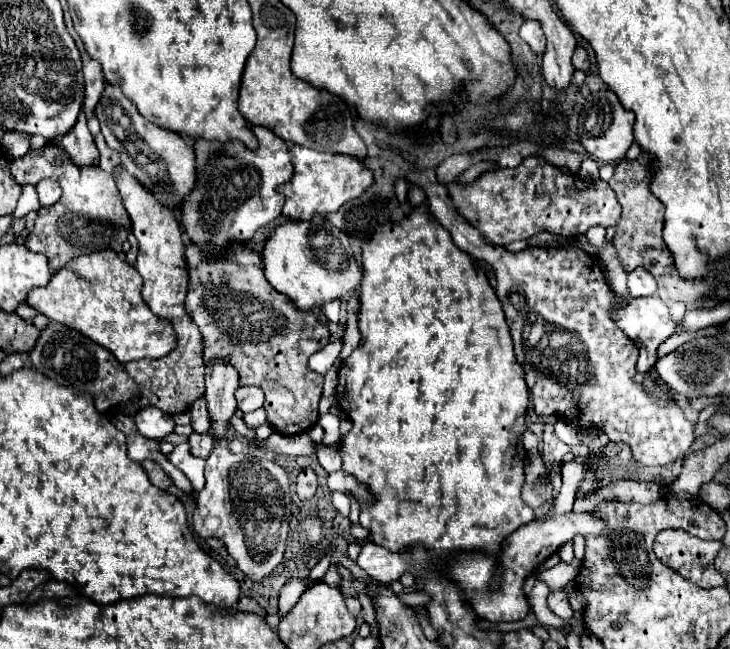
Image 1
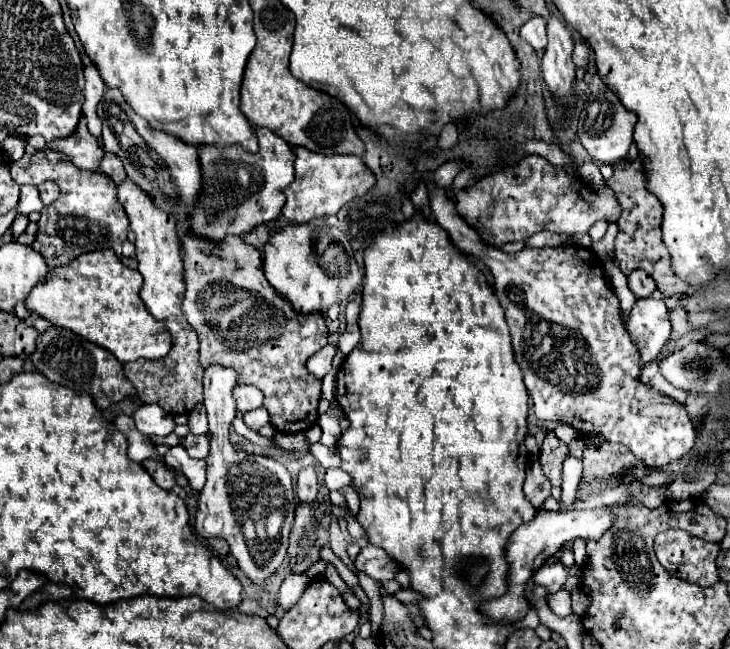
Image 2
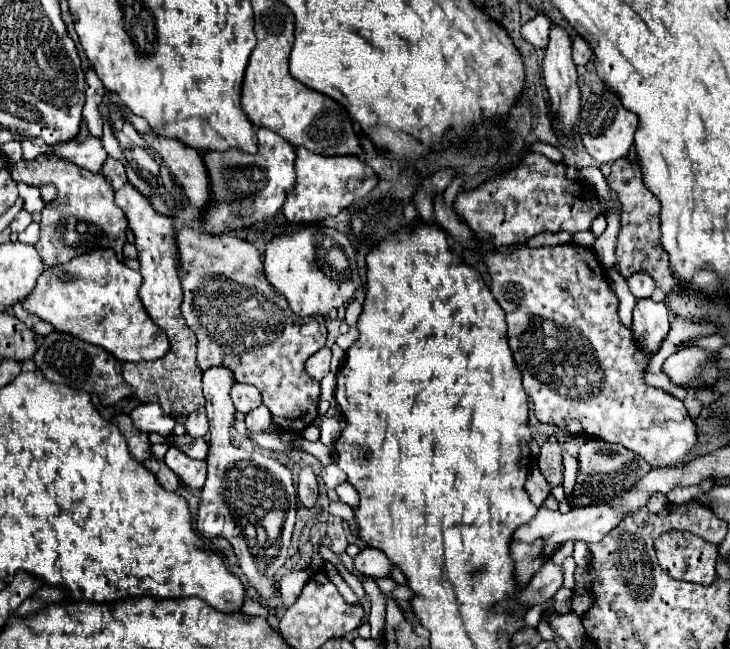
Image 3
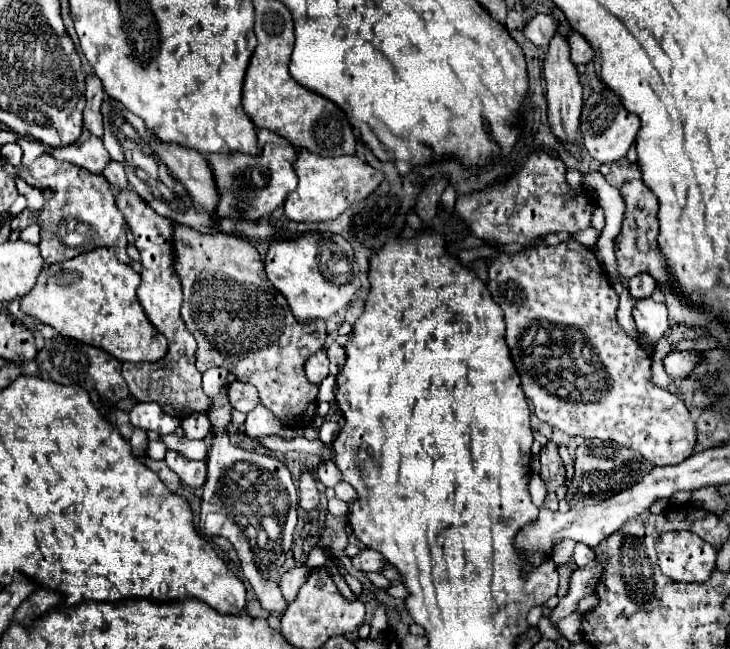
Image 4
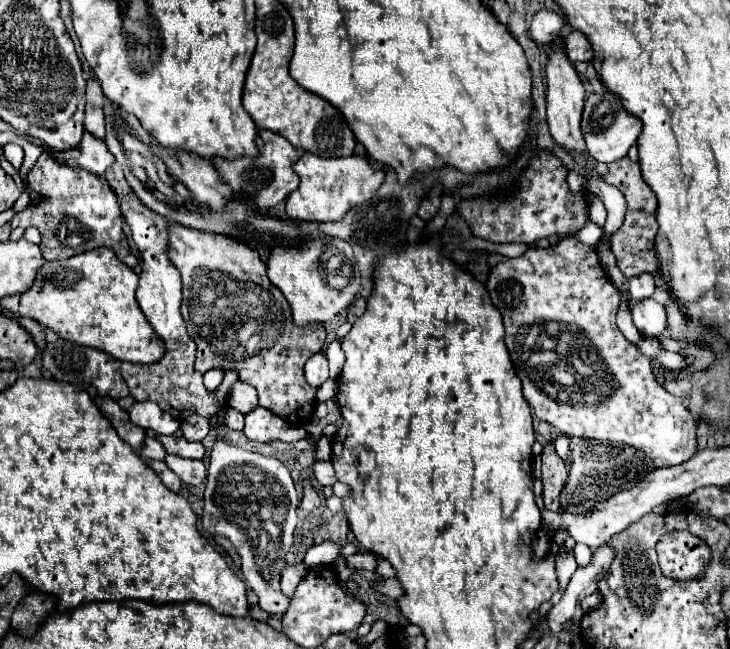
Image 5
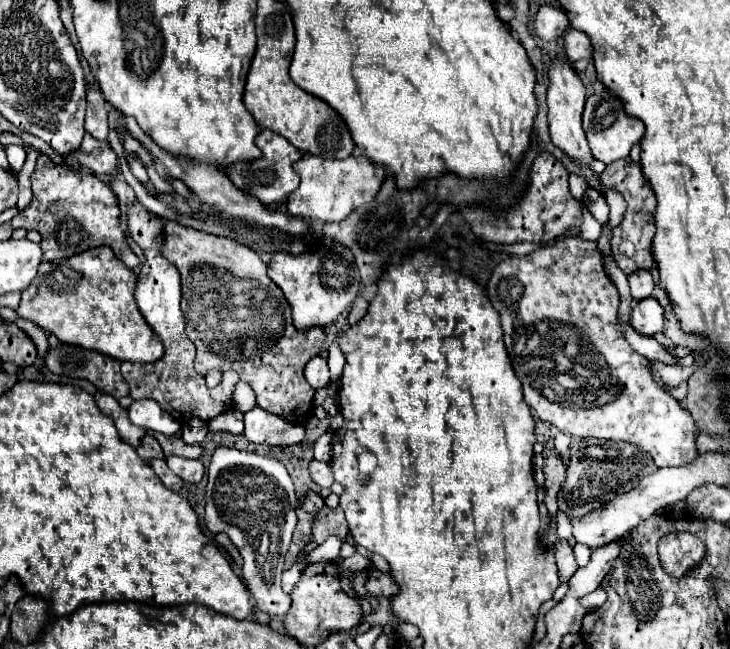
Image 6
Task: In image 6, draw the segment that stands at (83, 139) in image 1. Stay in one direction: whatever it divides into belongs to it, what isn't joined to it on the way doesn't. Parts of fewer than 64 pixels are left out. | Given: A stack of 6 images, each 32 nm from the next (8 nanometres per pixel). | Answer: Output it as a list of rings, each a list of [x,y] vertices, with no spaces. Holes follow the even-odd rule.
[[[88,134],[84,136],[84,144],[80,144],[80,148],[72,152],[72,156],[80,166],[88,168],[100,178],[116,172],[116,162],[118,162],[116,154],[110,150],[106,142],[100,144],[100,140],[92,140],[92,136]]]

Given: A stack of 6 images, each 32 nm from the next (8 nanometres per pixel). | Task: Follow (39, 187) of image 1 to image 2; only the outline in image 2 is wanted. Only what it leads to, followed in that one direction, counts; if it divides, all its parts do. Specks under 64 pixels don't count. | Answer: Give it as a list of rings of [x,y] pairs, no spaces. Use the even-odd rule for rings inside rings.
[[[52,182],[40,184],[40,200],[42,200],[44,206],[56,202],[58,196],[60,196],[60,188],[56,188],[56,184],[52,184]]]

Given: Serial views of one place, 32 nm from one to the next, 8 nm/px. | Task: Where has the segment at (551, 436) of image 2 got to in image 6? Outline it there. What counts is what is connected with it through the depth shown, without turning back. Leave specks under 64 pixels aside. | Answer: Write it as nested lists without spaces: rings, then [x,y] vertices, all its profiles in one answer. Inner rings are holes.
[[[546,452],[546,462],[544,462],[544,468],[542,470],[544,470],[544,488],[546,488],[544,504],[548,508],[548,512],[556,514],[558,512],[556,494],[560,490],[560,484],[564,482],[566,464],[554,452]]]

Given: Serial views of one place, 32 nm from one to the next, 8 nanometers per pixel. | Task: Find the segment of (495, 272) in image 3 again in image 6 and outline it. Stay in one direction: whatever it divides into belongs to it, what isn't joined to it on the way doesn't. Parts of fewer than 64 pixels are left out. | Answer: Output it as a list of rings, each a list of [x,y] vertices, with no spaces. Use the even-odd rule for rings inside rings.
[[[562,238],[558,240],[554,246],[548,246],[548,248],[538,248],[526,256],[520,256],[520,258],[506,258],[502,260],[490,280],[488,280],[488,296],[490,296],[490,302],[492,306],[500,312],[500,318],[502,318],[502,328],[504,328],[504,342],[506,342],[506,348],[508,348],[508,354],[510,354],[510,360],[512,360],[512,366],[514,366],[514,372],[516,376],[520,378],[522,386],[524,386],[524,400],[526,404],[532,408],[534,416],[556,426],[558,430],[570,434],[570,436],[578,436],[578,438],[598,438],[598,440],[612,440],[612,442],[618,442],[618,440],[624,440],[624,442],[630,442],[630,444],[636,444],[640,450],[646,450],[652,458],[654,458],[654,464],[656,466],[682,466],[682,464],[688,464],[692,462],[696,456],[698,456],[698,450],[696,450],[696,424],[690,416],[690,412],[686,408],[680,406],[680,402],[676,398],[672,398],[654,378],[652,378],[652,372],[650,372],[650,362],[640,356],[624,338],[624,334],[620,332],[618,328],[618,306],[620,306],[620,294],[616,290],[616,286],[612,284],[612,280],[608,278],[608,274],[604,272],[604,262],[602,262],[602,252],[598,250],[596,242],[584,242],[580,238]]]

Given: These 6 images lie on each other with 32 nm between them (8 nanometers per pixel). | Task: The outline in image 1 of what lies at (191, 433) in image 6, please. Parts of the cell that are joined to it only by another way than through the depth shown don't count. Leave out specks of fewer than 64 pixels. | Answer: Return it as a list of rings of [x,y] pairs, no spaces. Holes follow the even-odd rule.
[[[204,398],[196,400],[196,404],[192,404],[192,426],[194,426],[194,432],[208,432],[210,428],[210,420],[208,420],[208,408],[204,404]]]

